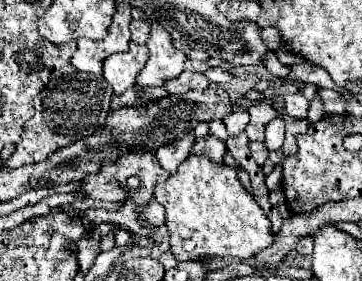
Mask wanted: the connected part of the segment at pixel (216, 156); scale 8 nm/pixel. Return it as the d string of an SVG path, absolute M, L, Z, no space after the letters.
M207 135L207 137L199 139L199 141L195 141L191 153L193 153L193 155L205 155L205 157L209 157L211 161L215 161L217 165L221 165L221 163L223 163L223 157L225 157L225 153L227 153L227 147L225 147L225 143L219 141L217 137Z

